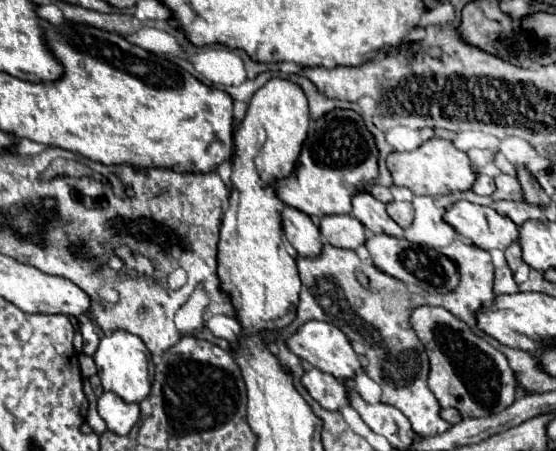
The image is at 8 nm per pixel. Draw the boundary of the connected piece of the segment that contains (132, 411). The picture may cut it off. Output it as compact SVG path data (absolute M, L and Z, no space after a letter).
M103 393L97 401L97 407L101 419L107 423L107 429L117 435L127 435L141 415L137 403L127 403L115 393Z

